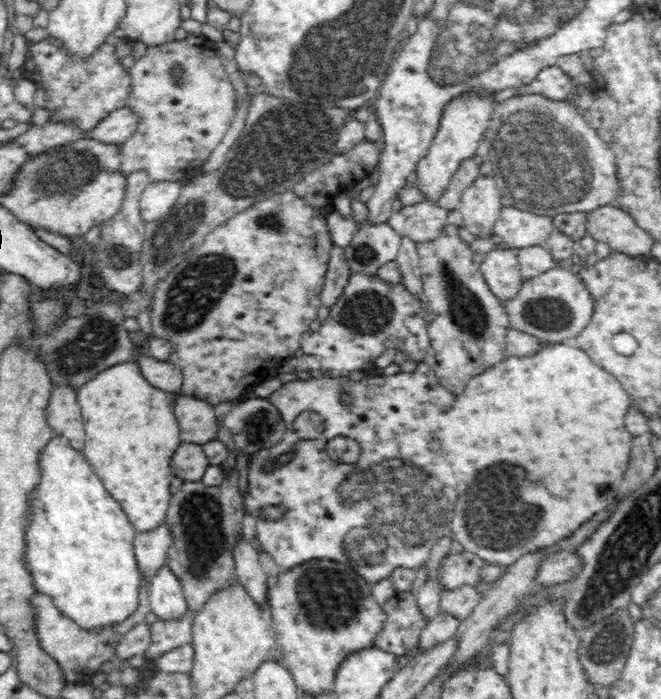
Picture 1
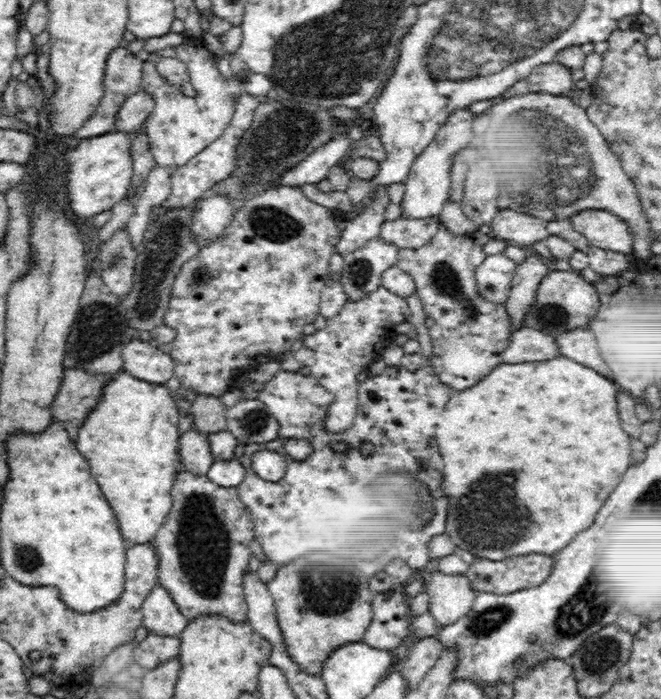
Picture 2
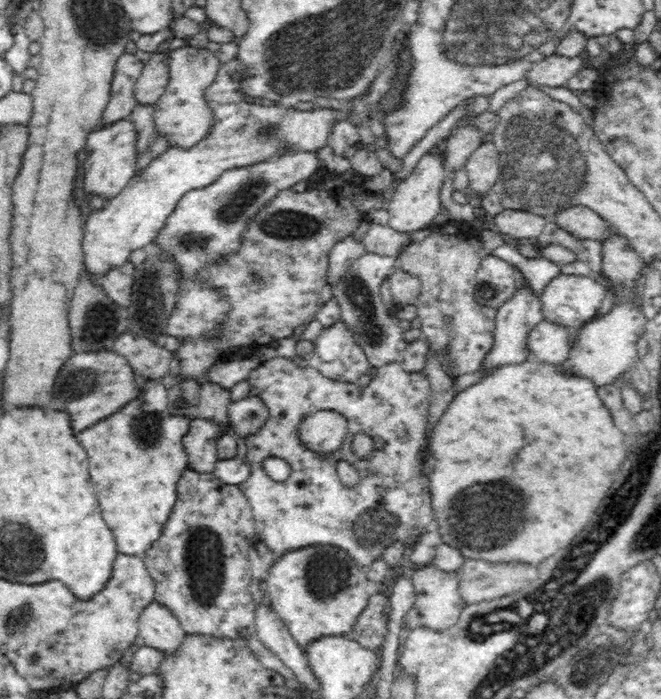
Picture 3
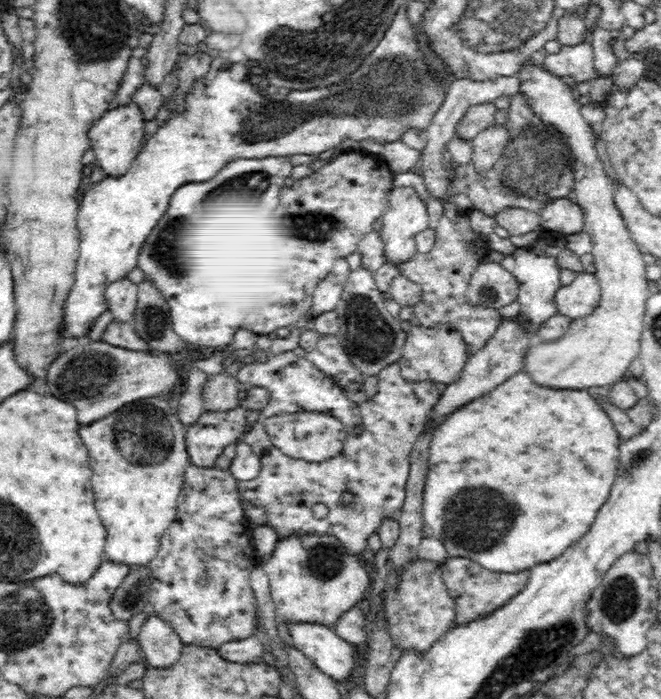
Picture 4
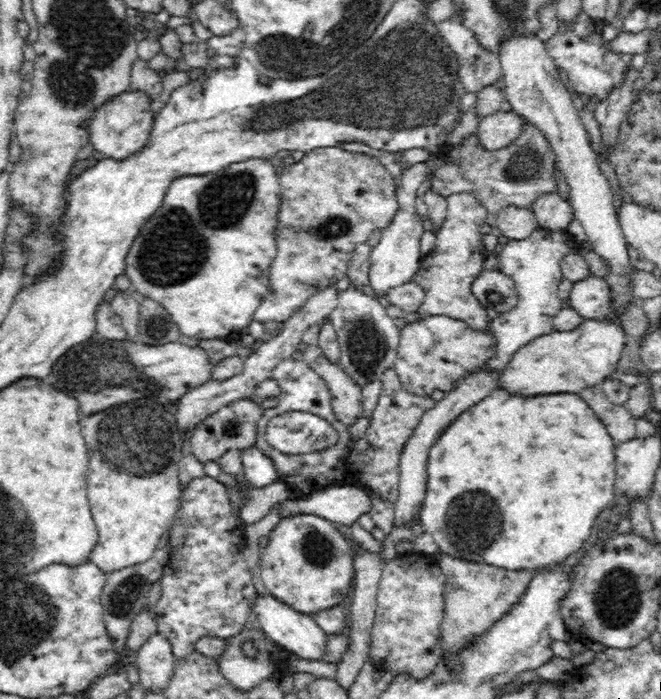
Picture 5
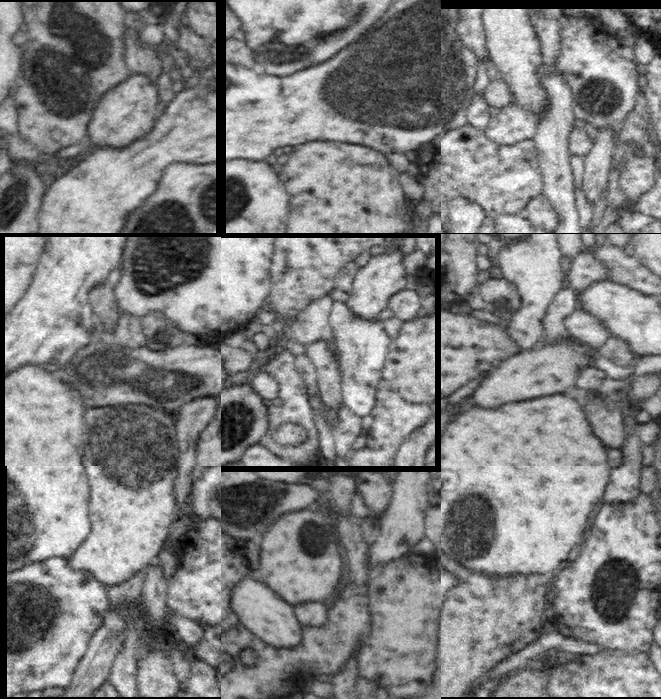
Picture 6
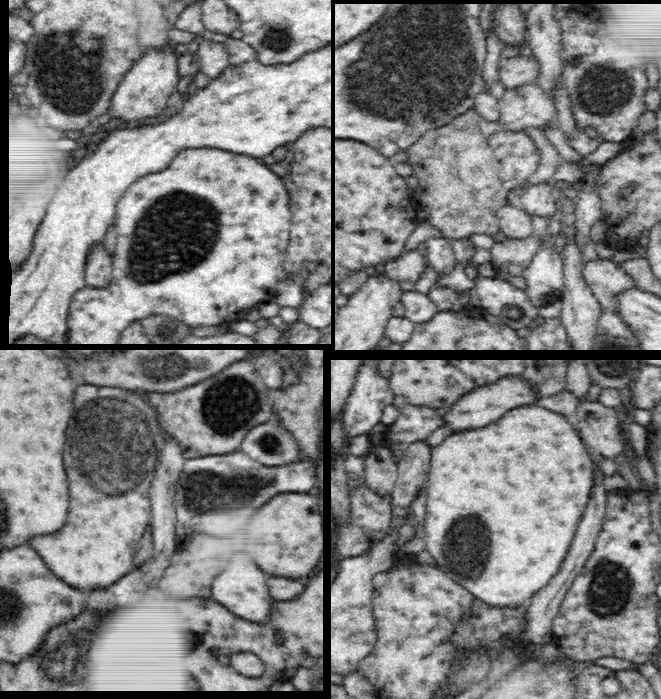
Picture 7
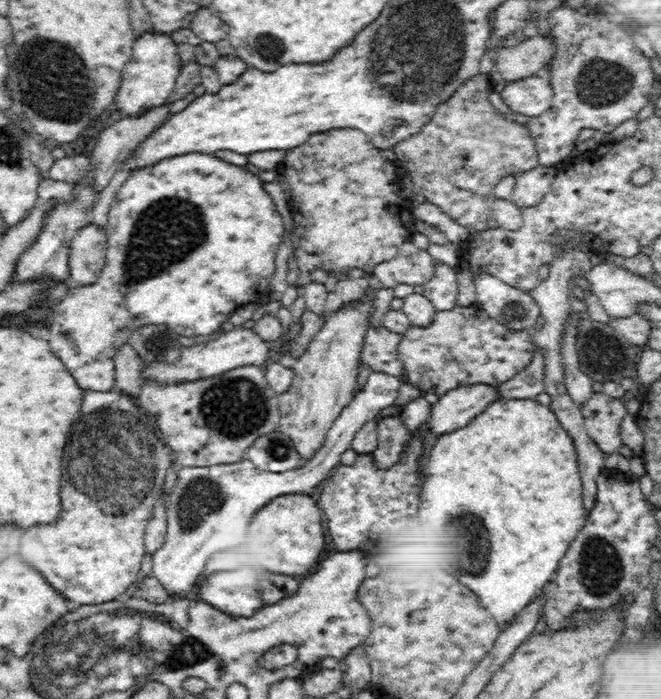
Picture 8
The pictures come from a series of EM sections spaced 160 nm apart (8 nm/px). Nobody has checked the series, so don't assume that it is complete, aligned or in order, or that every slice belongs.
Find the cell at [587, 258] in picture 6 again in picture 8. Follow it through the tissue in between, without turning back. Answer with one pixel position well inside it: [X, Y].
[621, 293]

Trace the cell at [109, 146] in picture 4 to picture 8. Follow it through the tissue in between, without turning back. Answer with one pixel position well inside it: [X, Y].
[147, 82]

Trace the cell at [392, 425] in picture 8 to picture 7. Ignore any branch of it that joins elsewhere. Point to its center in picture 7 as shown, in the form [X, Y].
[381, 469]

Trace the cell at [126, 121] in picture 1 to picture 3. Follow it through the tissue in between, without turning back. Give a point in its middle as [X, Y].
[151, 87]

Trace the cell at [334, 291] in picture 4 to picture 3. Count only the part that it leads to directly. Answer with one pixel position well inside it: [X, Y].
[342, 258]

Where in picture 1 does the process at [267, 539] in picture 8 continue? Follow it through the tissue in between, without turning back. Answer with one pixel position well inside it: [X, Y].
[322, 612]

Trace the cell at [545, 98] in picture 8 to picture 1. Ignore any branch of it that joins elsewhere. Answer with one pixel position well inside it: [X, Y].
[481, 204]

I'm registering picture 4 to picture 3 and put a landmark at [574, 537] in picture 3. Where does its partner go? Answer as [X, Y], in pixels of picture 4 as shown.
[574, 537]

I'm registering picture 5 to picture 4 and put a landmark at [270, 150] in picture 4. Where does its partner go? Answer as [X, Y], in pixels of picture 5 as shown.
[270, 150]

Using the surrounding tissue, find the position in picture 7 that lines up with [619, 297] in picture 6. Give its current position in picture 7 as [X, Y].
[623, 300]

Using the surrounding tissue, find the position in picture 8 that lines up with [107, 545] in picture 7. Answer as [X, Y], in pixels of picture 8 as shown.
[115, 553]

